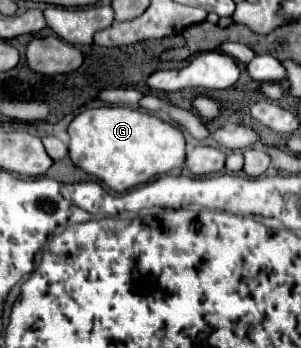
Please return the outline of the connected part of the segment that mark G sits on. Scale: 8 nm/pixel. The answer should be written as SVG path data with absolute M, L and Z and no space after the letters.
M125 106L87 108L73 118L67 132L71 162L107 184L113 192L131 190L185 162L185 140L181 130L143 110Z

